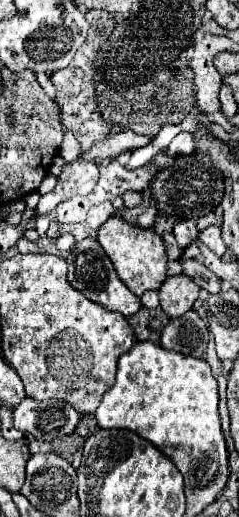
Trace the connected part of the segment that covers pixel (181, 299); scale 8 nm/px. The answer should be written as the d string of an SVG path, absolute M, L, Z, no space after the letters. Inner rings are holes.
M187 274L179 276L169 276L163 286L159 288L159 298L161 298L161 308L171 316L183 316L187 310L191 310L193 302L199 298L199 286L187 278Z

